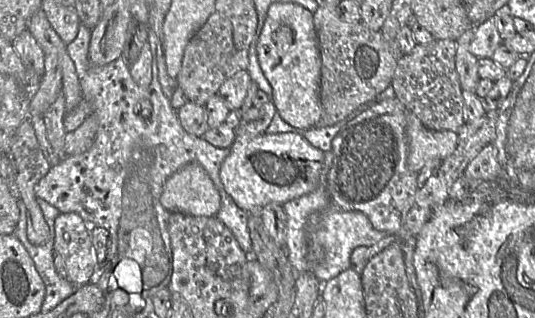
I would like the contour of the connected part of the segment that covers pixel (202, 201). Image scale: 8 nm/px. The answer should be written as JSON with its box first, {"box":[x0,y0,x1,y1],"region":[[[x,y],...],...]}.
{"box":[160,162,221,217],"region":[[[197,162],[186,164],[166,180],[160,202],[169,212],[206,217],[215,216],[221,206],[213,181]]]}

